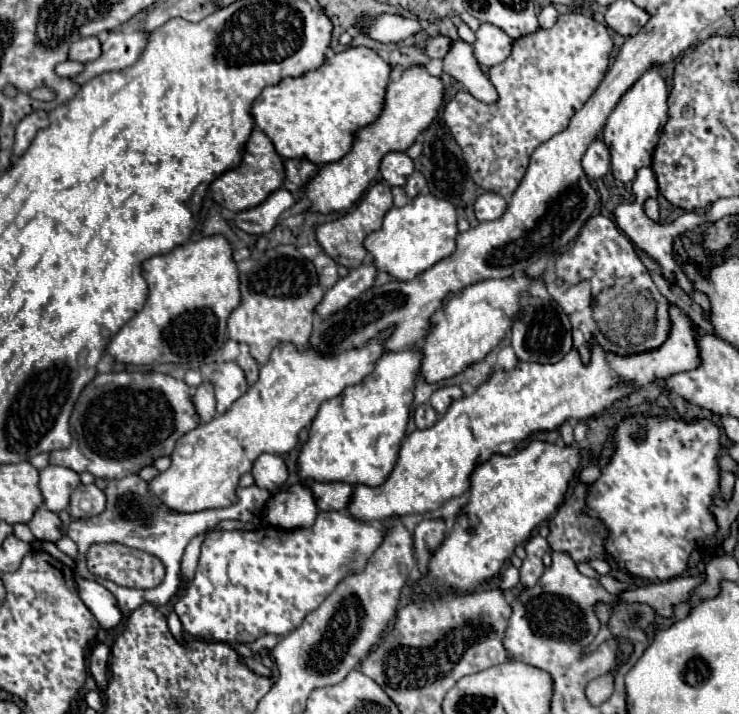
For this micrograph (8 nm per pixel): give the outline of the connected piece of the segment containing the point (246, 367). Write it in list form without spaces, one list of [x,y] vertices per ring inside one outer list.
[[[241,343],[239,349],[241,349],[241,353],[239,353],[239,357],[237,357],[237,365],[245,371],[245,375],[247,375],[247,383],[253,385],[253,383],[259,379],[259,363],[251,357],[249,347],[247,347],[245,343]]]

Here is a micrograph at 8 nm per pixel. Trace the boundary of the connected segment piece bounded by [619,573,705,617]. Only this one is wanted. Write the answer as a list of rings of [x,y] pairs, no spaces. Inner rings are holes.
[[[705,573],[699,575],[687,575],[687,577],[675,577],[663,583],[649,583],[637,589],[621,591],[619,601],[625,603],[645,603],[655,609],[661,617],[673,617],[673,611],[677,605],[689,601],[689,595],[693,589],[697,589],[705,581]]]

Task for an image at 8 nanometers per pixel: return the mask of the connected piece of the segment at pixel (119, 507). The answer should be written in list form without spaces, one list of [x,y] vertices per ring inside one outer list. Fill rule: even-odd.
[[[127,475],[123,479],[107,481],[105,495],[107,495],[107,509],[101,515],[71,521],[67,527],[67,537],[71,537],[79,547],[79,555],[75,559],[77,573],[85,579],[95,579],[97,583],[107,587],[113,593],[113,597],[117,599],[117,607],[123,611],[123,615],[129,615],[141,603],[155,603],[157,607],[165,605],[179,589],[179,565],[181,565],[181,557],[185,553],[187,543],[195,535],[215,527],[223,519],[237,519],[243,523],[253,521],[257,515],[263,513],[265,503],[271,497],[271,493],[267,489],[261,489],[257,485],[237,487],[237,503],[233,503],[231,507],[207,509],[207,511],[197,511],[197,513],[179,513],[179,511],[169,509],[157,495],[153,495],[149,489],[149,483],[143,481],[139,475]],[[93,543],[123,543],[127,547],[151,551],[151,555],[155,555],[163,561],[167,575],[165,575],[163,583],[159,587],[153,587],[153,589],[131,589],[131,587],[113,585],[107,579],[93,577],[85,565],[85,553]]]

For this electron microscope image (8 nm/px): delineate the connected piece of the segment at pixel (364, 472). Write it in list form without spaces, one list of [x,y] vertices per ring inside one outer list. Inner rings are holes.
[[[397,351],[397,353],[385,353],[383,359],[375,365],[375,371],[365,377],[359,385],[347,387],[341,397],[335,401],[327,401],[319,407],[317,417],[313,419],[309,427],[309,439],[301,447],[297,467],[299,477],[305,481],[321,481],[321,483],[333,483],[343,481],[349,485],[381,485],[387,475],[393,469],[393,463],[399,453],[401,439],[405,437],[407,421],[409,421],[409,407],[413,403],[413,381],[419,375],[419,363],[421,355],[417,351]]]

